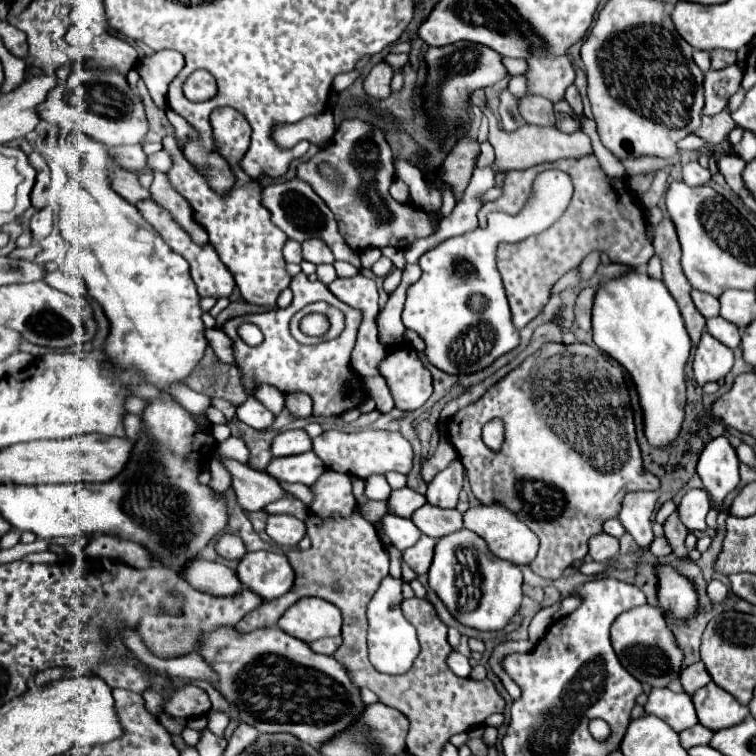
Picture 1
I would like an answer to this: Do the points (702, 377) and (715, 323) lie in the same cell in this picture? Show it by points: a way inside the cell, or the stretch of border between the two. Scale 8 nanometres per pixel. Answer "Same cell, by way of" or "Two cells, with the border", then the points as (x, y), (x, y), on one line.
Two cells, with the border (706, 331), (711, 336), (713, 336), (713, 338), (716, 338), (719, 342), (722, 342), (725, 346), (727, 346), (727, 348), (730, 348), (734, 351)

